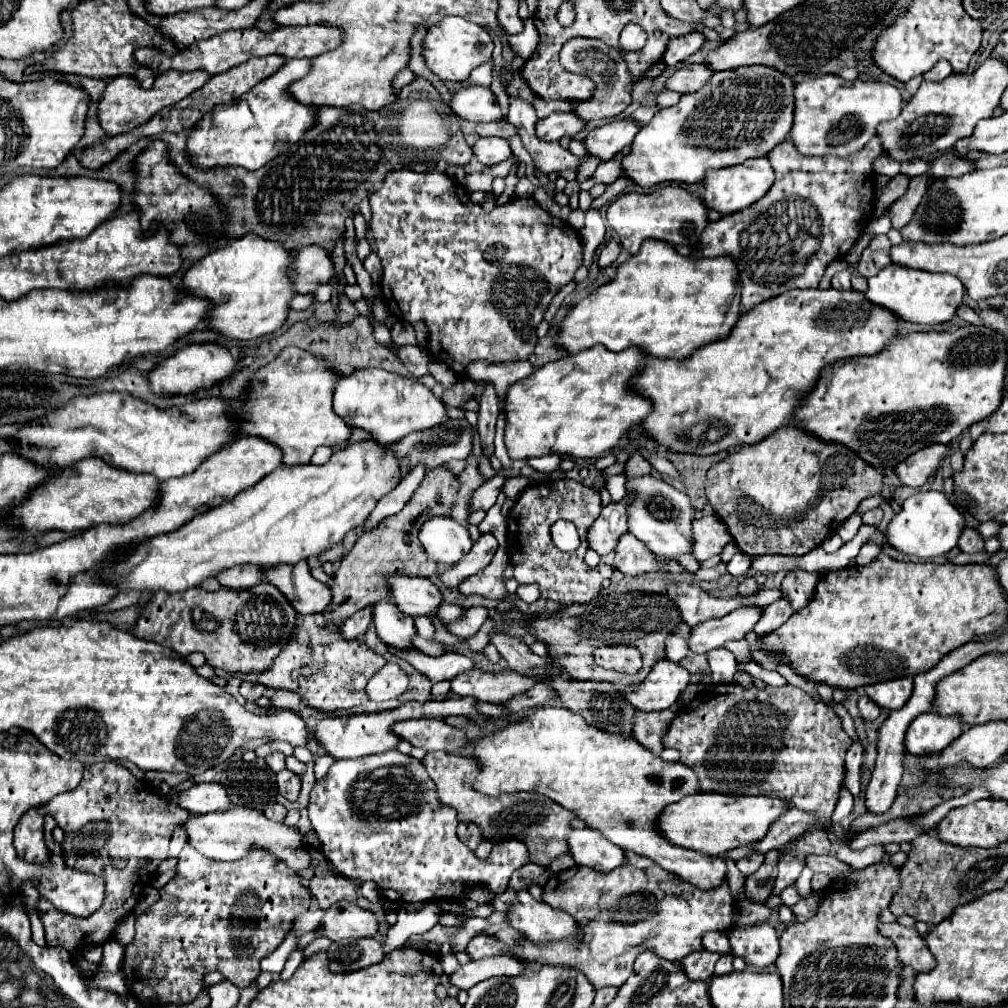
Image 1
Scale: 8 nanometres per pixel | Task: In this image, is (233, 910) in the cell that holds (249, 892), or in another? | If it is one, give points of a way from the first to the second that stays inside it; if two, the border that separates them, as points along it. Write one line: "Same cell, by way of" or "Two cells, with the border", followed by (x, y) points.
Same cell, by way of (241, 901)

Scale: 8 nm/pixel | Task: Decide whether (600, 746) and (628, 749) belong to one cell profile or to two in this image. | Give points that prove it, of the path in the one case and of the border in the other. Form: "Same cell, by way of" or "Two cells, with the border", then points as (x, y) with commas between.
Same cell, by way of (613, 751)

